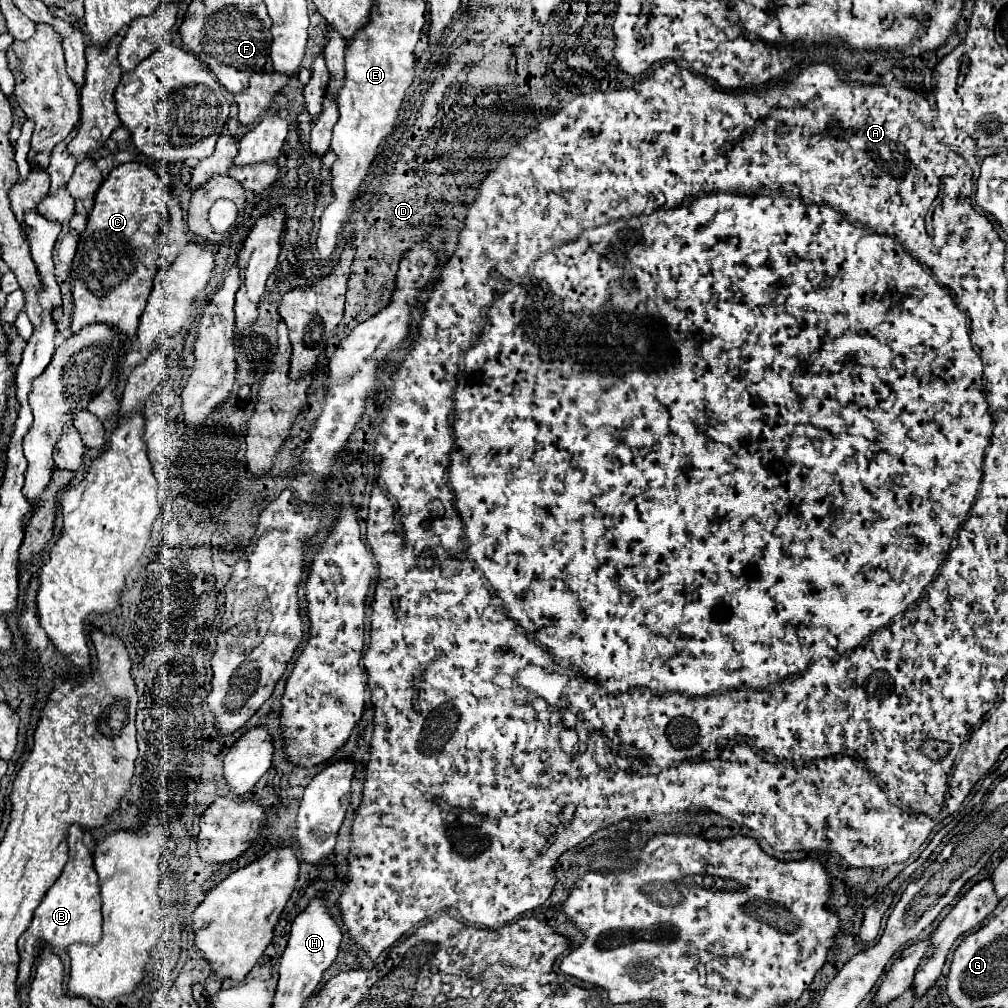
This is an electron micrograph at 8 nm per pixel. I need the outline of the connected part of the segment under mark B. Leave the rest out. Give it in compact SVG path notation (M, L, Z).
M70 825L68 827L68 863L64 865L64 871L54 881L54 885L44 895L44 901L36 907L36 913L32 917L30 927L22 933L18 941L20 949L20 971L18 971L18 983L30 979L32 965L36 963L36 955L44 943L50 943L62 951L66 951L72 943L90 943L96 945L102 937L102 913L100 913L100 887L98 877L92 867L92 855L86 849L82 841L82 827Z

